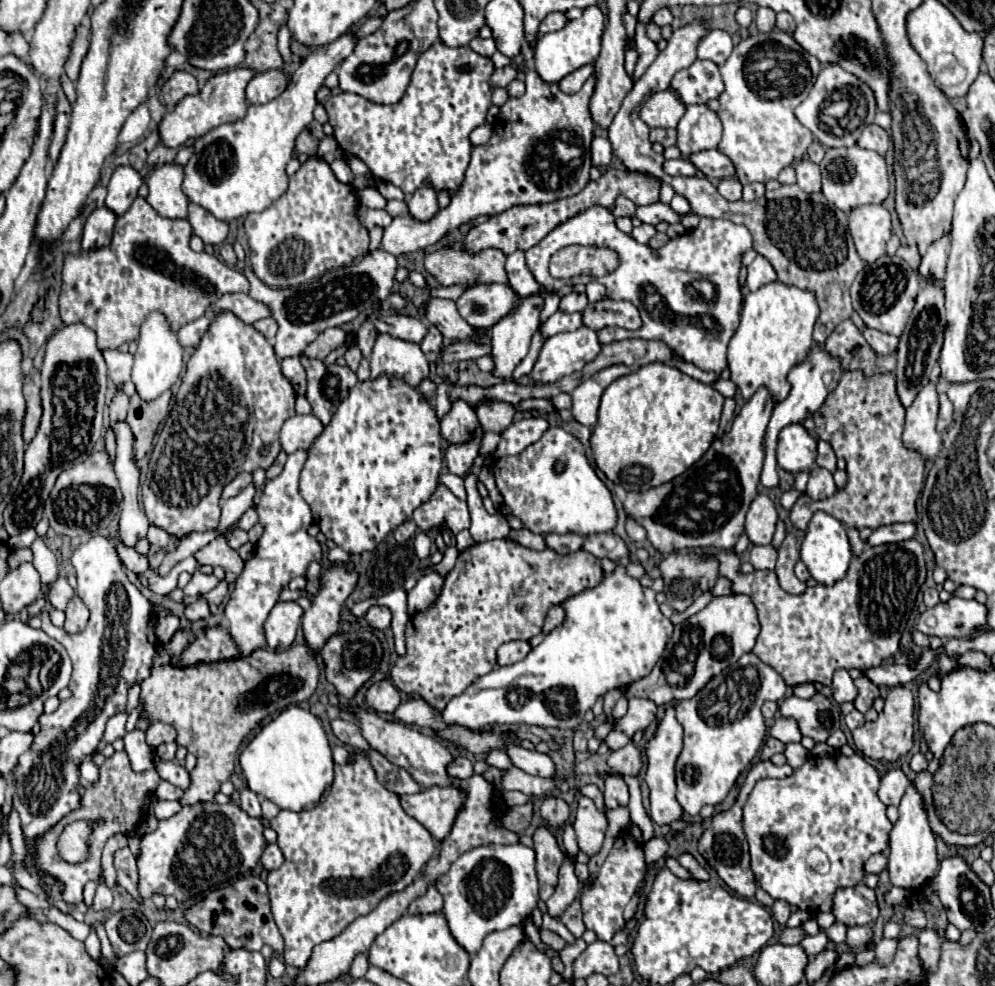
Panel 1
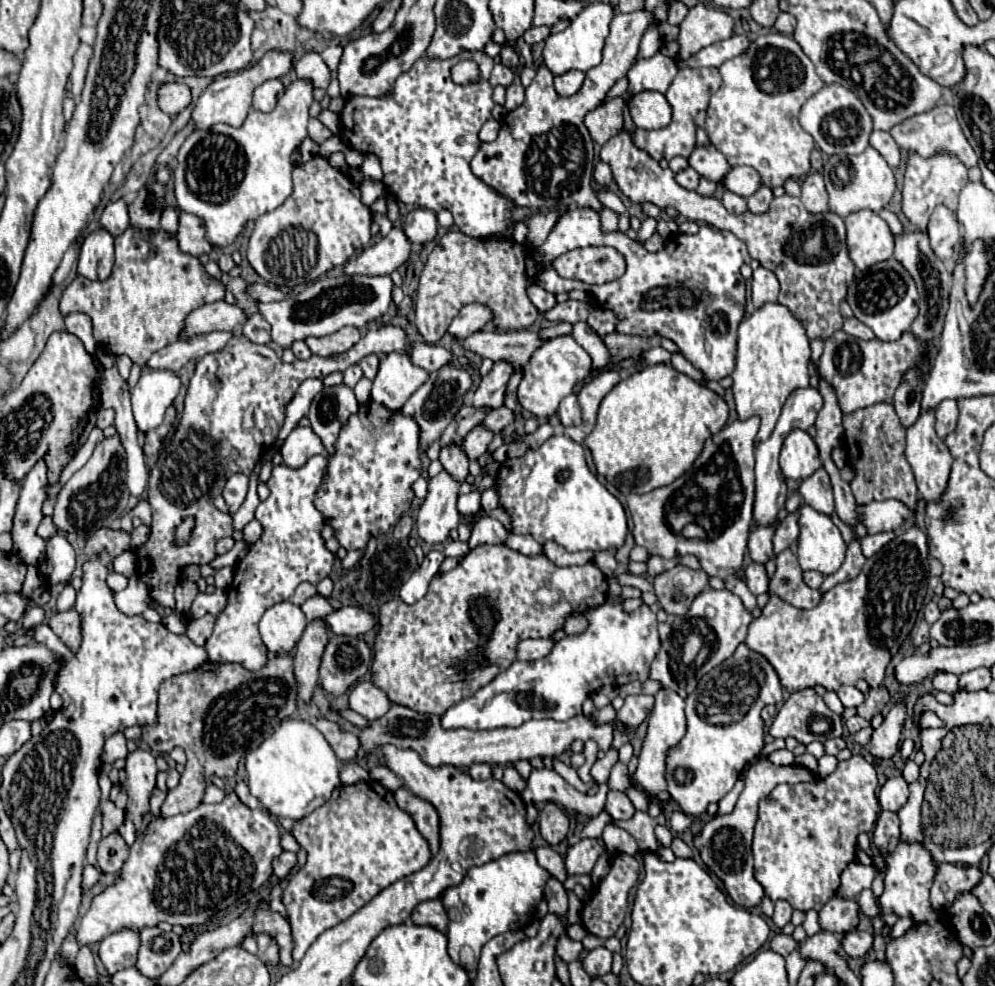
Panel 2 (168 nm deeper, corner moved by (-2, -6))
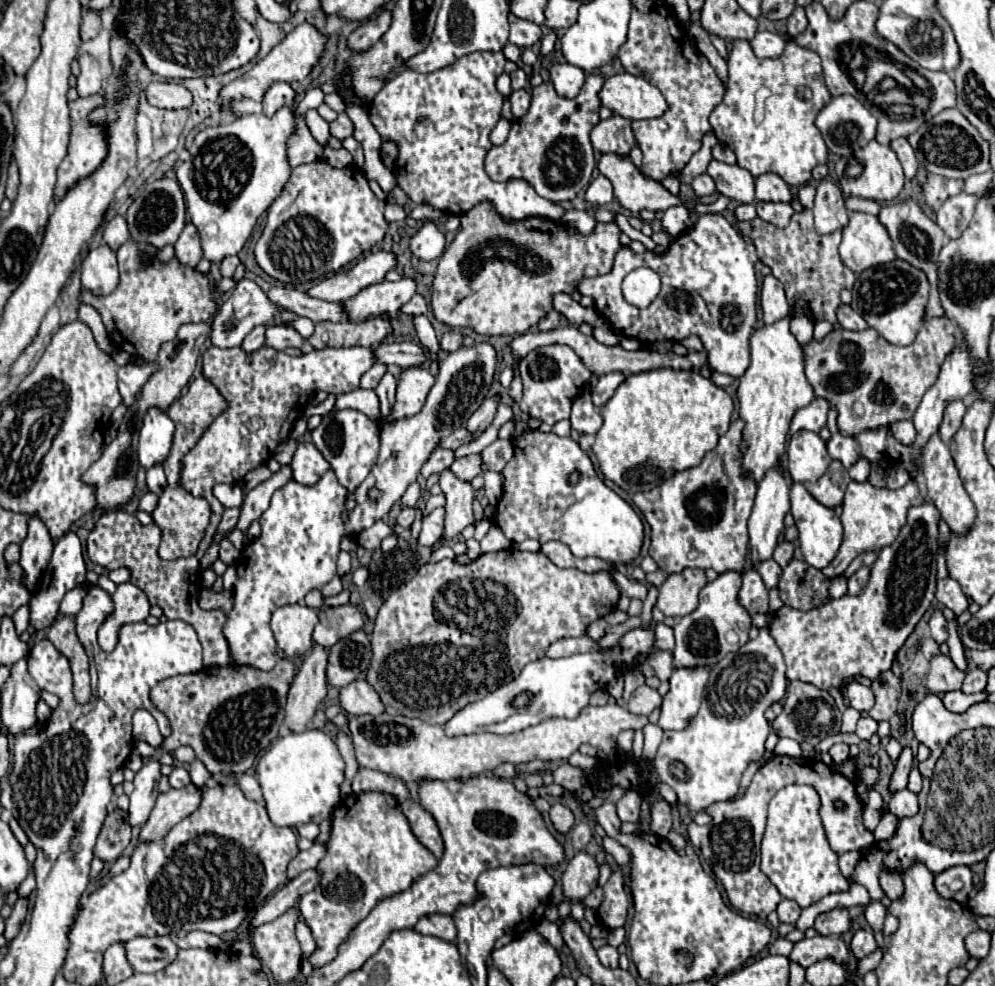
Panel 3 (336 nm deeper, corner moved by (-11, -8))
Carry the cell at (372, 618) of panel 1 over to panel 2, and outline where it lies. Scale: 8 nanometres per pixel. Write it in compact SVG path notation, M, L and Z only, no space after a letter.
M346 606L334 610L332 614L324 616L324 622L334 634L346 634L346 636L360 636L376 626L374 614L360 606Z

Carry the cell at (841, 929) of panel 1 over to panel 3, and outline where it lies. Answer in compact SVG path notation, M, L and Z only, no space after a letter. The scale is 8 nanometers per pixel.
M817 934L813 938L803 938L793 946L789 954L789 960L797 962L803 968L809 968L811 964L825 960L825 958L839 960L841 964L847 962L849 950L839 936L819 936Z

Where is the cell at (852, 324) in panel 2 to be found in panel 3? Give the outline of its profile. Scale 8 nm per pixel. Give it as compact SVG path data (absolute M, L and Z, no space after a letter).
M841 304L837 308L837 322L845 330L865 330L867 328L867 322L855 310L851 310L851 306L847 306L847 304Z

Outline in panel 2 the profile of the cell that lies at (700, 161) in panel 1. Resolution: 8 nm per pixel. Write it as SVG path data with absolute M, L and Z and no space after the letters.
M732 166L730 172L724 176L722 184L726 190L748 198L760 188L760 178L758 178L758 172L750 166Z

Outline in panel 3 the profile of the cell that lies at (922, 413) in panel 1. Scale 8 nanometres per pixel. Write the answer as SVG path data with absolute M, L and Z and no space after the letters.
M939 434L931 436L929 442L923 448L923 454L921 454L921 472L923 472L925 480L927 480L927 496L935 502L935 506L941 512L941 518L947 522L947 526L951 528L951 532L957 534L957 536L967 534L971 530L973 522L975 522L977 510L975 510L971 498L967 496L967 492L963 488L963 482L961 482L959 472L955 468L955 462L953 462L953 456L949 452L949 446L939 438Z

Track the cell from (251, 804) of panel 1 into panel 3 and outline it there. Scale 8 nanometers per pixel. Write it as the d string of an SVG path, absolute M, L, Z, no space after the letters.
M241 774L241 776L237 778L237 784L239 784L239 788L243 790L243 794L245 794L249 800L255 800L255 802L263 804L261 786L259 786L259 782L257 782L255 776L251 776L251 774Z

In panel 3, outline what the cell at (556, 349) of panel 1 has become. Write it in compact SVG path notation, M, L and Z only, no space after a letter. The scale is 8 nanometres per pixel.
M565 344L541 346L541 348L529 352L525 358L519 360L517 370L523 380L523 398L519 402L521 412L525 416L539 418L541 422L547 422L551 426L563 418L569 418L571 400L579 394L579 390L591 378L591 372L587 372L583 362L575 354L575 350Z

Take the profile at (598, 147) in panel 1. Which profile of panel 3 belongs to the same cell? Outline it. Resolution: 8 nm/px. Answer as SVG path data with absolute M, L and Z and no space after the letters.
M597 176L587 192L585 192L585 202L591 206L605 206L613 200L613 192L611 192L611 182L605 176Z

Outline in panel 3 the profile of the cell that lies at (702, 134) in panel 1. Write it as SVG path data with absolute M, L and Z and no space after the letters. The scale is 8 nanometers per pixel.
M711 160L707 174L715 180L719 194L737 200L739 204L755 204L755 176L745 168Z

